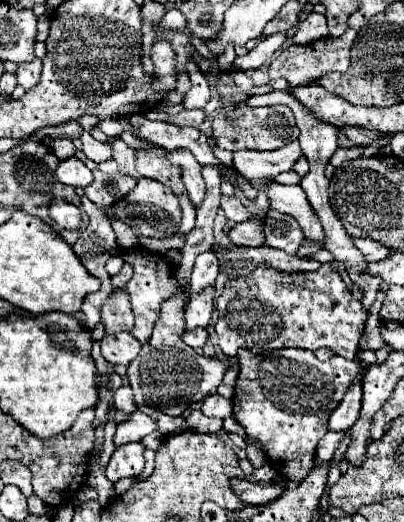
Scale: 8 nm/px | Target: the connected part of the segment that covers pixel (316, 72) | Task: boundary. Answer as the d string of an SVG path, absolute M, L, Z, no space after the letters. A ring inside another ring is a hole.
M348 29L338 39L320 39L310 45L290 45L270 63L270 81L286 79L290 87L314 85L318 79L332 71L346 71L350 67L350 47L356 39L356 31Z

